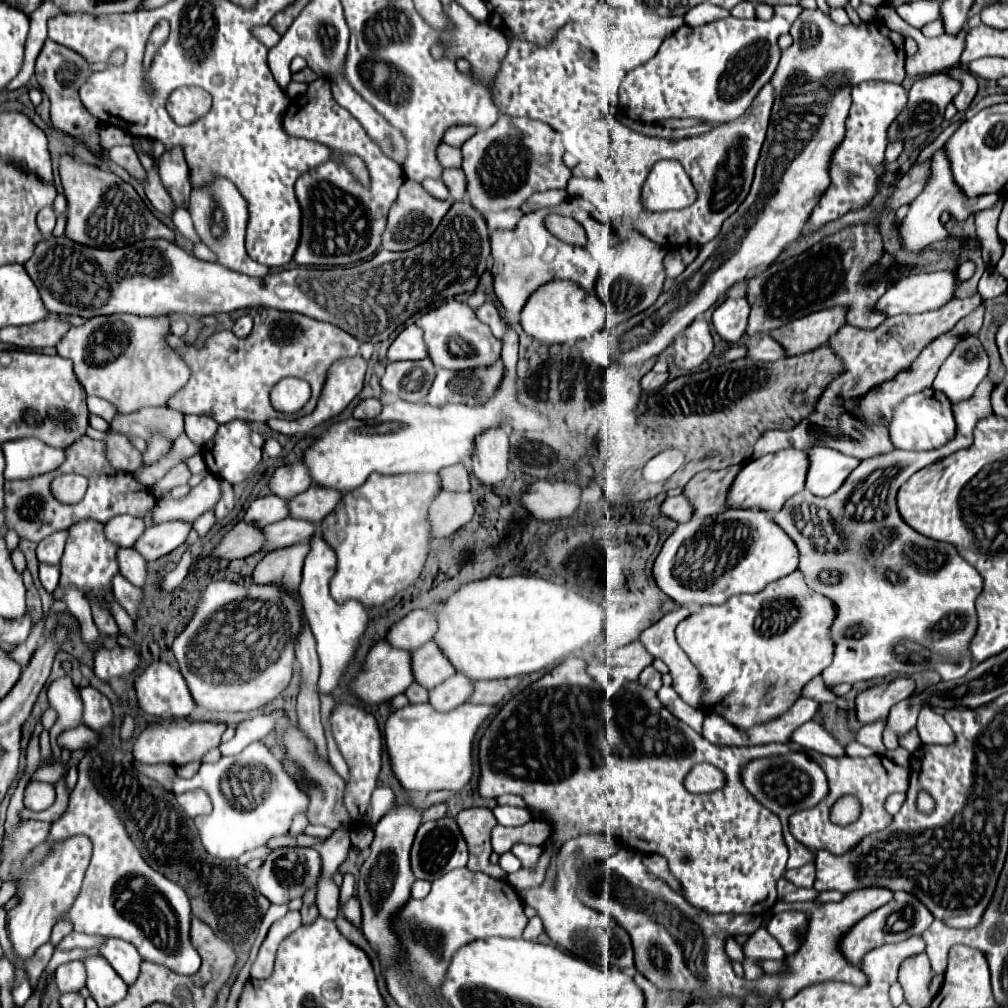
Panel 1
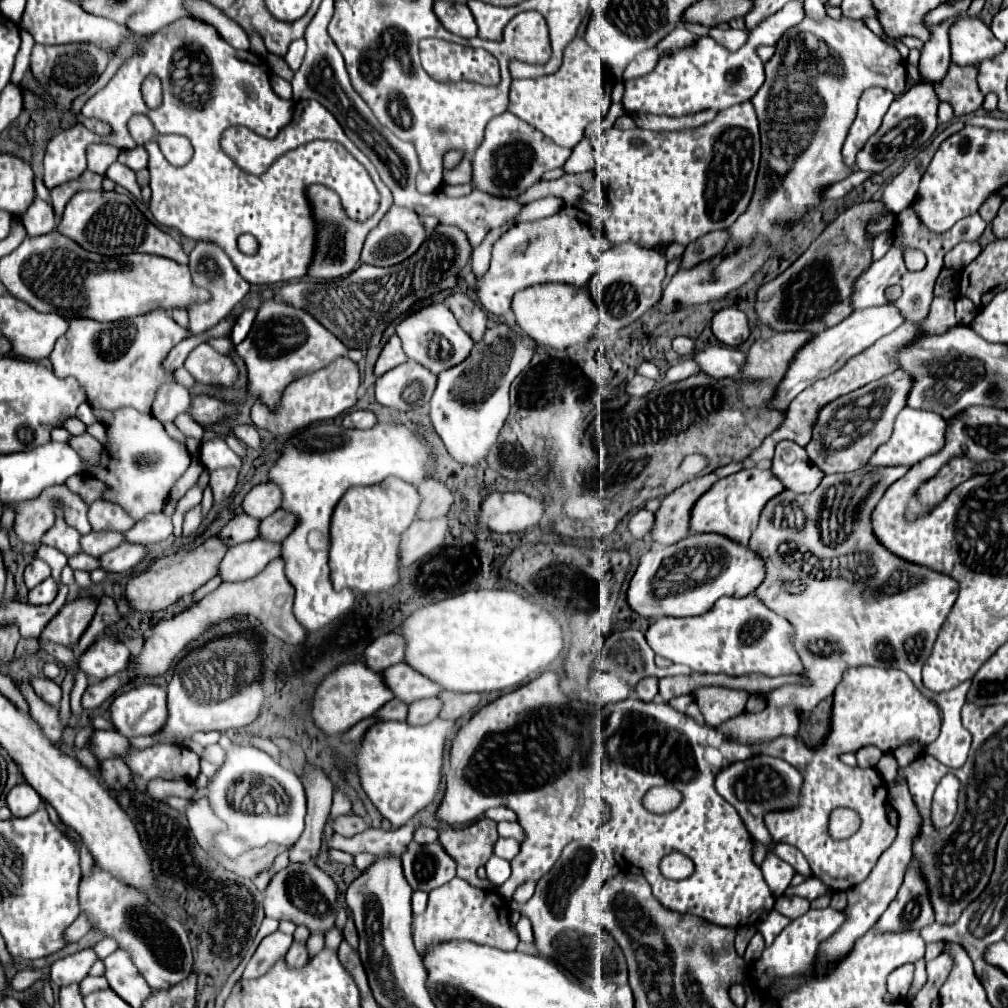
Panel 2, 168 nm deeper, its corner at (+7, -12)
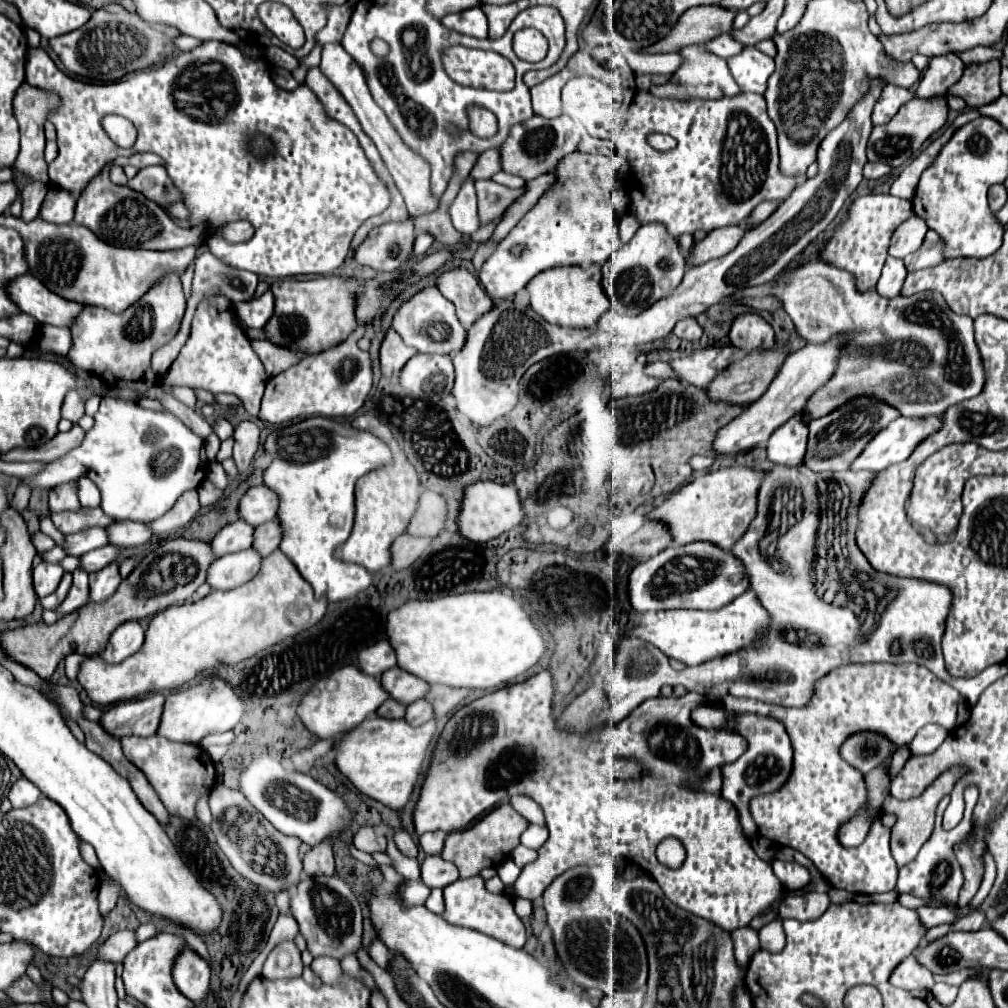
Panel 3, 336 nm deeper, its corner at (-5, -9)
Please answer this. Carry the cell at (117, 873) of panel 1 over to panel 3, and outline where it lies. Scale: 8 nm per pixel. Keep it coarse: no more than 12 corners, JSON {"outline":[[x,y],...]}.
{"outline":[[186,949],[174,965],[174,983],[190,1001],[210,991],[208,963]]}

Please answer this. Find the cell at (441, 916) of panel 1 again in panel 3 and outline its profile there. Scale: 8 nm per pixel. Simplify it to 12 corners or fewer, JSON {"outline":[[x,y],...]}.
{"outline":[[482,877],[444,887],[442,917],[522,949],[526,927]]}

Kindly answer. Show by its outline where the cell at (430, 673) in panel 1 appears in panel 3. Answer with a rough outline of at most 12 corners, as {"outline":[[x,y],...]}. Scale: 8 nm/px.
{"outline":[[400,667],[382,673],[380,685],[394,701],[410,705],[430,687]]}

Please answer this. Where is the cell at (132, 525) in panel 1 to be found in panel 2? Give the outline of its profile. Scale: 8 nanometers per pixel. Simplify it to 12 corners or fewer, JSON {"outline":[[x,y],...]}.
{"outline":[[90,532],[82,536],[86,554],[100,558],[124,542],[122,532]]}

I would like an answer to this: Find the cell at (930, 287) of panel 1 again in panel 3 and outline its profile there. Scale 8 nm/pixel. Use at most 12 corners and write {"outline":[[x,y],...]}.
{"outline":[[838,341],[784,359],[758,401],[718,429],[714,453],[764,445],[834,375]]}

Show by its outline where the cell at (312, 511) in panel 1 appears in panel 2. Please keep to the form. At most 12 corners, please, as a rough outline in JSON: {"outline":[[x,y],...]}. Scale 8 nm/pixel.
{"outline":[[280,508],[262,520],[260,536],[284,540],[298,516]]}

